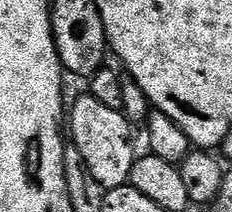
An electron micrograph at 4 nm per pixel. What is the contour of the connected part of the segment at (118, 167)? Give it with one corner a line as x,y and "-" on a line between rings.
90,95
79,97
75,106
69,109
69,137
80,151
89,175
103,190
116,189
131,180
131,168
137,156
135,145
131,142
133,125
123,112
105,107

